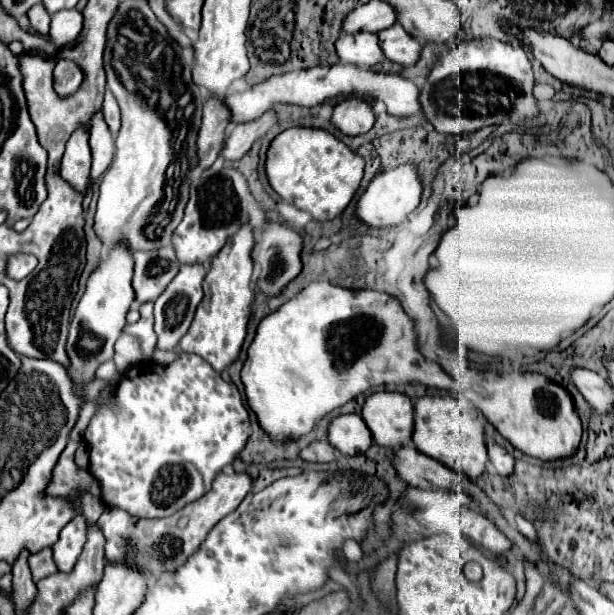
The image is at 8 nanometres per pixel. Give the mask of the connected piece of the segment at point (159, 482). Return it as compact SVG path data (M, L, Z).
M177 352L177 360L163 366L163 364L155 364L155 362L141 362L131 366L123 378L119 380L115 392L113 392L113 404L111 406L101 406L97 410L97 414L91 418L85 434L83 434L83 442L89 446L89 472L97 478L97 482L101 484L101 498L107 506L115 506L121 508L125 512L129 512L131 516L137 518L167 518L173 516L175 512L179 512L181 508L185 508L187 504L199 500L201 496L205 496L211 490L211 482L213 478L227 470L233 460L239 456L239 452L245 448L247 440L249 440L249 412L243 406L241 394L235 386L227 384L213 368L207 360L203 360L201 356L195 354L187 354L187 352Z

